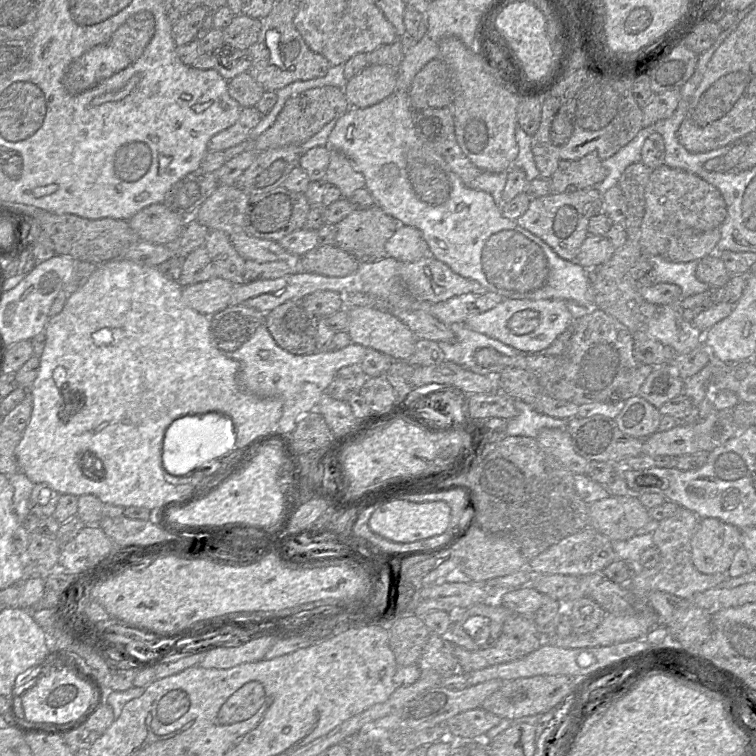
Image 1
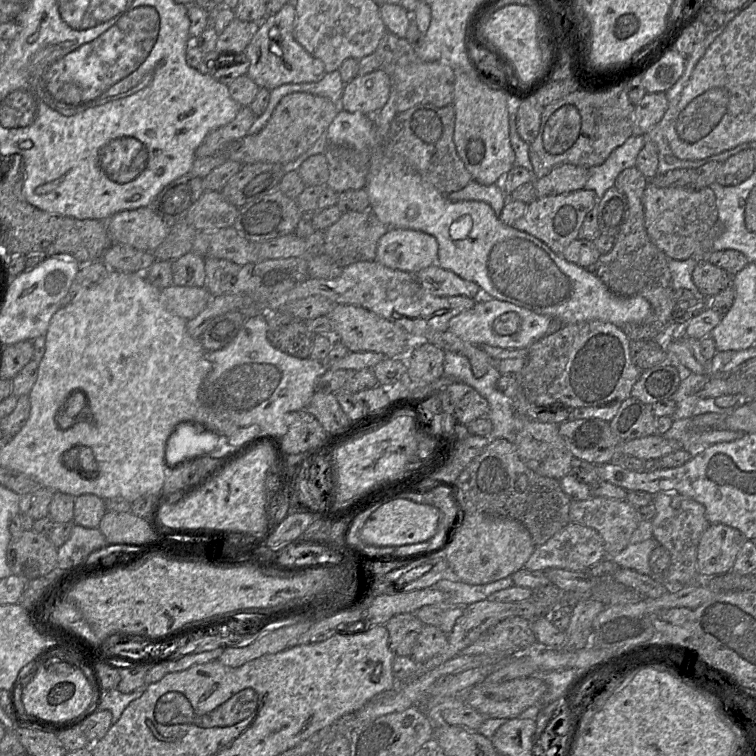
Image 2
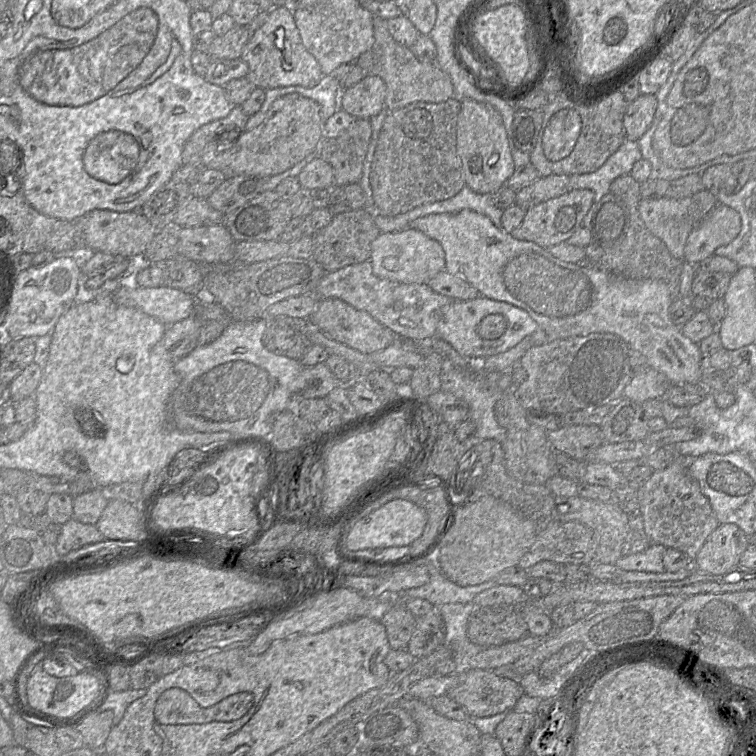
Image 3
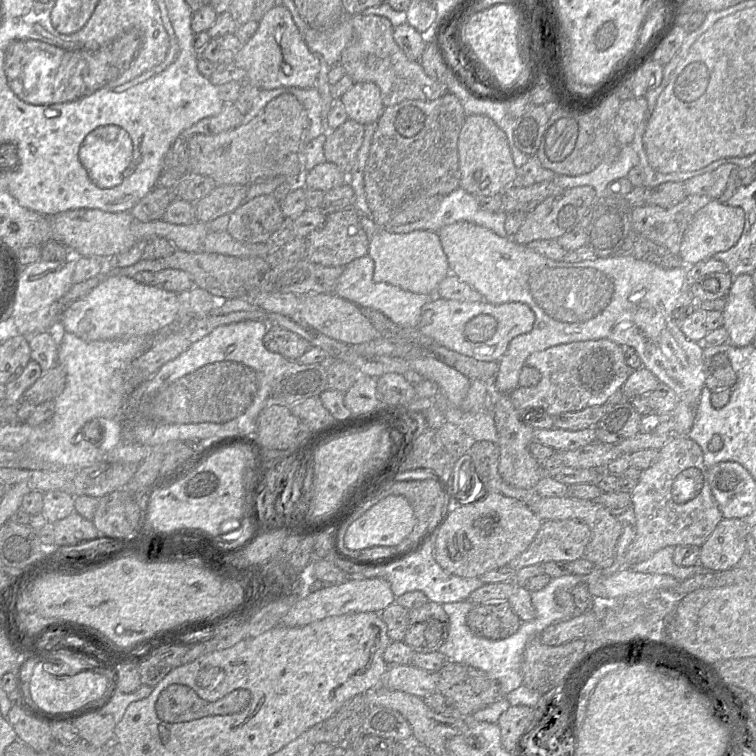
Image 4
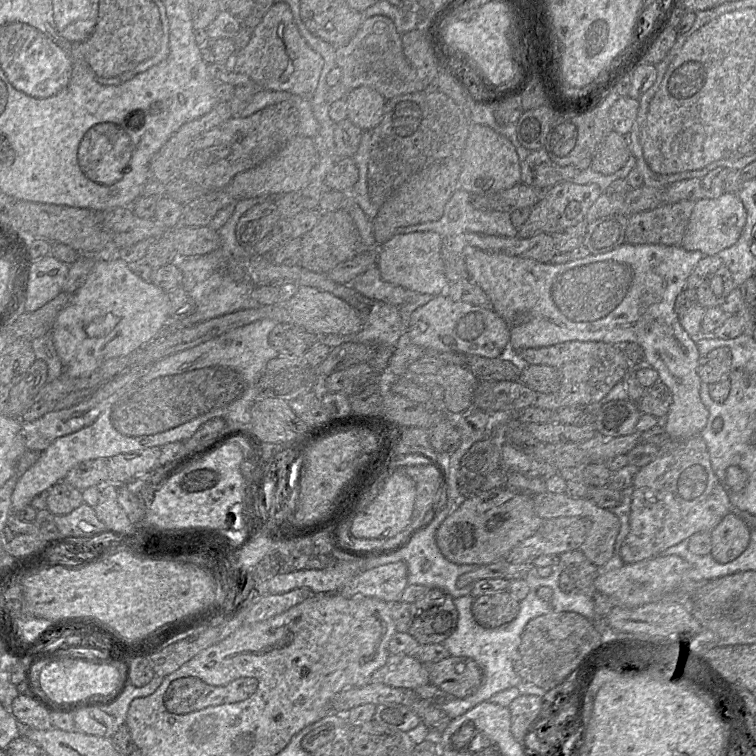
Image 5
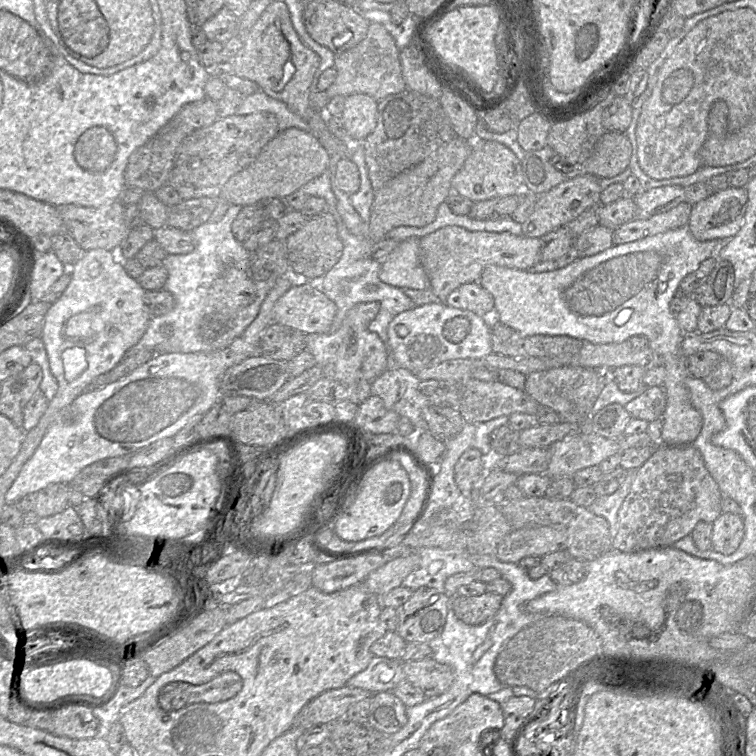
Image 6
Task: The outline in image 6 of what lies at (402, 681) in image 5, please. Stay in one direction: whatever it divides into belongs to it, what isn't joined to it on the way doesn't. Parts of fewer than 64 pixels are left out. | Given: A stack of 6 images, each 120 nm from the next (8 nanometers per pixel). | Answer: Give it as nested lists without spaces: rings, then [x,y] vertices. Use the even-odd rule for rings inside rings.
[[[374,656],[366,669],[351,677],[346,686],[361,688],[373,694],[392,691],[404,680],[401,660]]]

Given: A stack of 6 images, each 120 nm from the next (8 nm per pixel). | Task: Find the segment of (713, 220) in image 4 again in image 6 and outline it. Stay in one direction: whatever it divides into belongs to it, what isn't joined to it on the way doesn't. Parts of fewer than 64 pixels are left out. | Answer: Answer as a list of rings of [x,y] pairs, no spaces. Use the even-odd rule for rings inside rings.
[[[728,187],[693,205],[688,228],[698,241],[728,241],[744,222],[748,196],[745,188]]]

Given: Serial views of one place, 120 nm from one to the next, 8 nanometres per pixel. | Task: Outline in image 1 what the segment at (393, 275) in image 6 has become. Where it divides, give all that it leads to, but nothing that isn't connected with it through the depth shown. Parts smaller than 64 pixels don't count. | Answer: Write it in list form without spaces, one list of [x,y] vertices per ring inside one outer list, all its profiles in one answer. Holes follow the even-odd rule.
[[[399,225],[385,244],[386,255],[401,263],[414,262],[429,255],[428,245],[421,232],[411,226]]]

